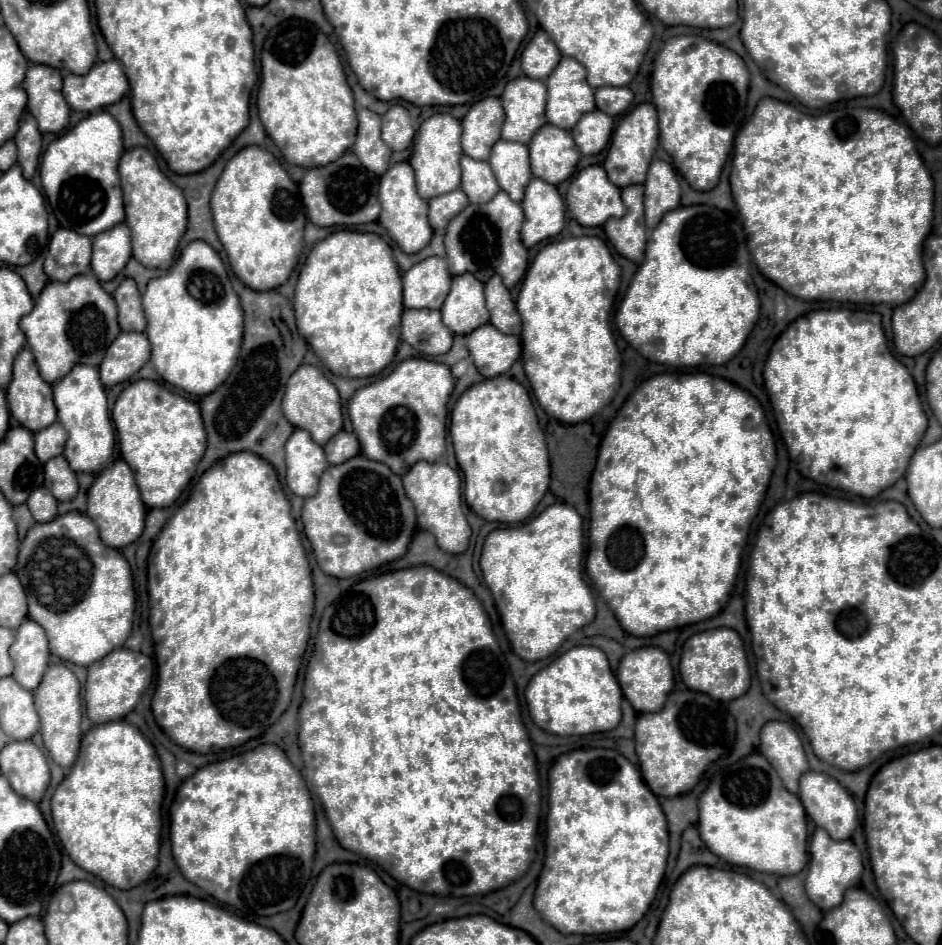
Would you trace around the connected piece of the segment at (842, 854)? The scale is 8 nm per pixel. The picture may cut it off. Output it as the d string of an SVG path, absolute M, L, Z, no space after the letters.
M816 830L810 838L810 864L808 864L808 878L806 878L806 894L820 910L832 910L842 904L844 892L860 884L862 876L862 856L860 850L850 842L836 842L828 836L826 830Z

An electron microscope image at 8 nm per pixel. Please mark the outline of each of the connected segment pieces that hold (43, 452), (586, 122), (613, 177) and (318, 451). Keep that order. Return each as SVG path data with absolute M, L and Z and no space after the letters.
M54 422L52 426L40 430L34 434L36 440L36 456L42 462L48 462L54 456L60 456L64 452L64 444L66 444L66 430L60 426L60 422Z
M594 110L584 114L584 118L580 118L580 122L572 130L572 138L578 144L578 150L590 156L602 152L608 146L612 128L614 128L614 120L608 118L608 114Z
M640 104L632 112L628 112L614 130L612 144L608 148L608 156L606 156L606 162L604 162L604 168L606 168L610 182L616 184L618 188L642 184L646 180L650 158L652 158L652 152L656 150L656 146L658 146L656 108L652 104Z
M294 430L286 442L286 482L288 488L302 498L316 494L322 472L328 468L324 450L306 430Z

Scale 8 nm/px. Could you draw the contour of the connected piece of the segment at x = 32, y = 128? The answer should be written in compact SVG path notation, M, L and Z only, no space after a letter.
M24 112L24 116L20 118L20 128L14 136L14 142L18 148L18 164L24 170L24 178L30 180L38 168L40 150L42 150L42 134L32 114Z

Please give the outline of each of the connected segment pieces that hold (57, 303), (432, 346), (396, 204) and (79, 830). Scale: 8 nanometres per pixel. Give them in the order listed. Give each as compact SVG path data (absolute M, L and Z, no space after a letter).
M78 274L70 282L48 282L34 310L20 320L28 346L34 352L40 376L52 384L64 378L76 364L98 366L108 346L120 334L114 298L100 286L94 274Z
M404 310L402 340L422 354L446 354L452 346L452 332L442 324L440 310Z
M398 162L390 166L390 170L380 178L380 190L378 190L382 214L380 224L388 230L392 240L400 246L402 252L414 254L420 252L432 238L434 230L428 222L428 202L418 196L416 184L414 184L414 170L408 162Z
M124 720L98 724L82 738L76 764L52 796L58 838L80 868L114 888L130 890L158 866L163 796L160 760L142 732Z

